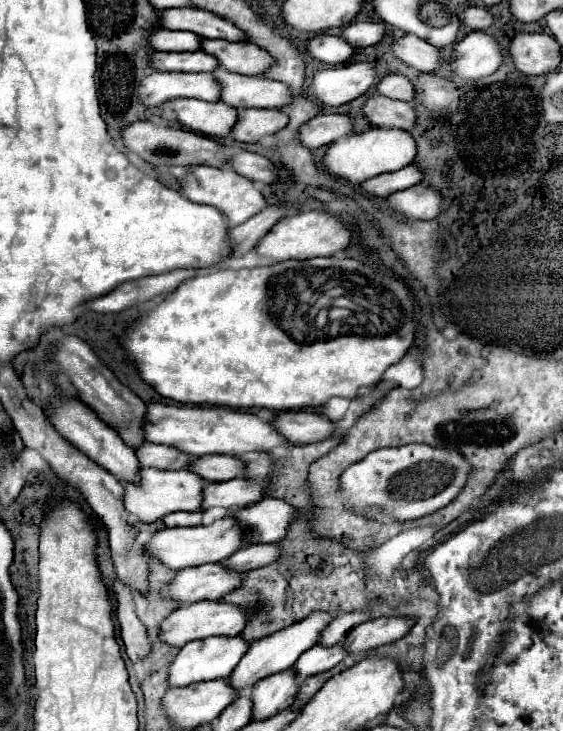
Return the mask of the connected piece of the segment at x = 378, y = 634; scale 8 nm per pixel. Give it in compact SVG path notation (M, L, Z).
M378 617L370 619L358 627L354 627L348 637L344 639L344 649L348 653L362 653L370 651L382 645L388 645L392 641L402 639L412 625L416 623L416 617Z

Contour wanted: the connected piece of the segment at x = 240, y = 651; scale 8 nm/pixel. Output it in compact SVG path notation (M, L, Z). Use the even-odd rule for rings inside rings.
M236 635L236 637L206 637L202 641L190 641L180 649L176 659L172 661L168 683L172 687L184 687L184 685L198 683L198 681L228 677L234 671L234 667L238 665L238 661L244 657L248 647L250 647L250 643L240 635Z

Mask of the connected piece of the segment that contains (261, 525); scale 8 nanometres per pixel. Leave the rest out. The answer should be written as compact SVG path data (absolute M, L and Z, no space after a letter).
M266 497L250 507L238 509L236 517L248 527L250 543L278 543L286 537L296 509L290 503Z

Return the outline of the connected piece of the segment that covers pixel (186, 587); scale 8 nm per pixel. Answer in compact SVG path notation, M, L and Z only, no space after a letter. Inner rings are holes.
M200 565L194 569L182 569L174 581L162 589L162 595L180 603L194 603L202 599L218 601L226 593L242 585L244 573L226 569L222 565Z

